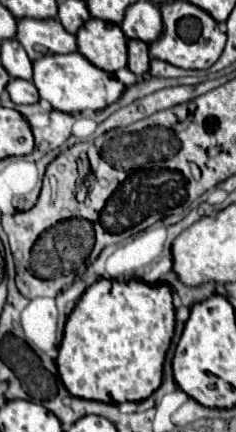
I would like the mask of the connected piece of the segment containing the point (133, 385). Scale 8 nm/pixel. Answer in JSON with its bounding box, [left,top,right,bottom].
[55,278,175,404]

